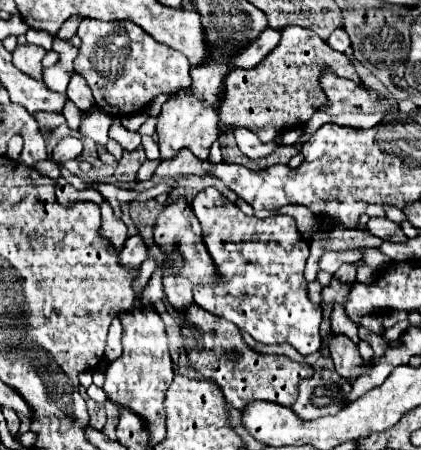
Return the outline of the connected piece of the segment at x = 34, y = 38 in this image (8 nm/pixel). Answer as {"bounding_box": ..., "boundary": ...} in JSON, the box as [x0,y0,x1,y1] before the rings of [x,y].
{"bounding_box":[26,30,52,50],"boundary":[[[28,30],[26,32],[26,40],[30,42],[30,44],[38,44],[38,46],[42,46],[42,48],[46,48],[46,50],[50,50],[50,46],[52,46],[52,36],[50,34],[46,34],[46,32],[42,32],[42,30]]]}

